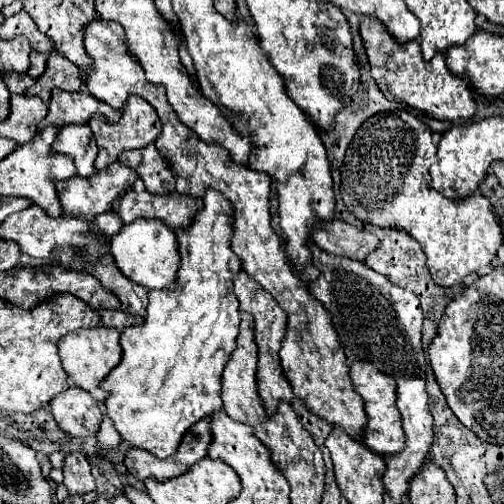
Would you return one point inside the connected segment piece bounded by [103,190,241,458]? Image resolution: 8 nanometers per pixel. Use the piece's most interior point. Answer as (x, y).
(169, 377)

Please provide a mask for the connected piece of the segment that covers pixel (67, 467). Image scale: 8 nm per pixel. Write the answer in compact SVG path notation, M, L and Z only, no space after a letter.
M73 452L65 456L63 462L63 484L67 486L69 494L87 494L95 490L95 478L91 476L91 466L87 456L81 452Z

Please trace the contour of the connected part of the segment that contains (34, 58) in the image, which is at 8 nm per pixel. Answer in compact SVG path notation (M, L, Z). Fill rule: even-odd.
M31 52L31 68L29 68L29 76L31 78L39 78L45 70L45 62L47 62L47 54L41 52Z

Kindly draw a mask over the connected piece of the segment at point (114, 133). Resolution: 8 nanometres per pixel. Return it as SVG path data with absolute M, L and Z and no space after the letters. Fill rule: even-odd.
M137 96L127 98L127 104L123 108L123 114L121 114L121 120L119 122L109 124L109 122L105 122L105 118L93 116L89 120L89 126L91 126L91 132L93 132L95 142L99 146L99 156L95 160L95 170L103 170L105 166L113 164L123 150L139 150L139 148L145 148L161 132L161 124L159 124L157 112L143 98L137 98Z

